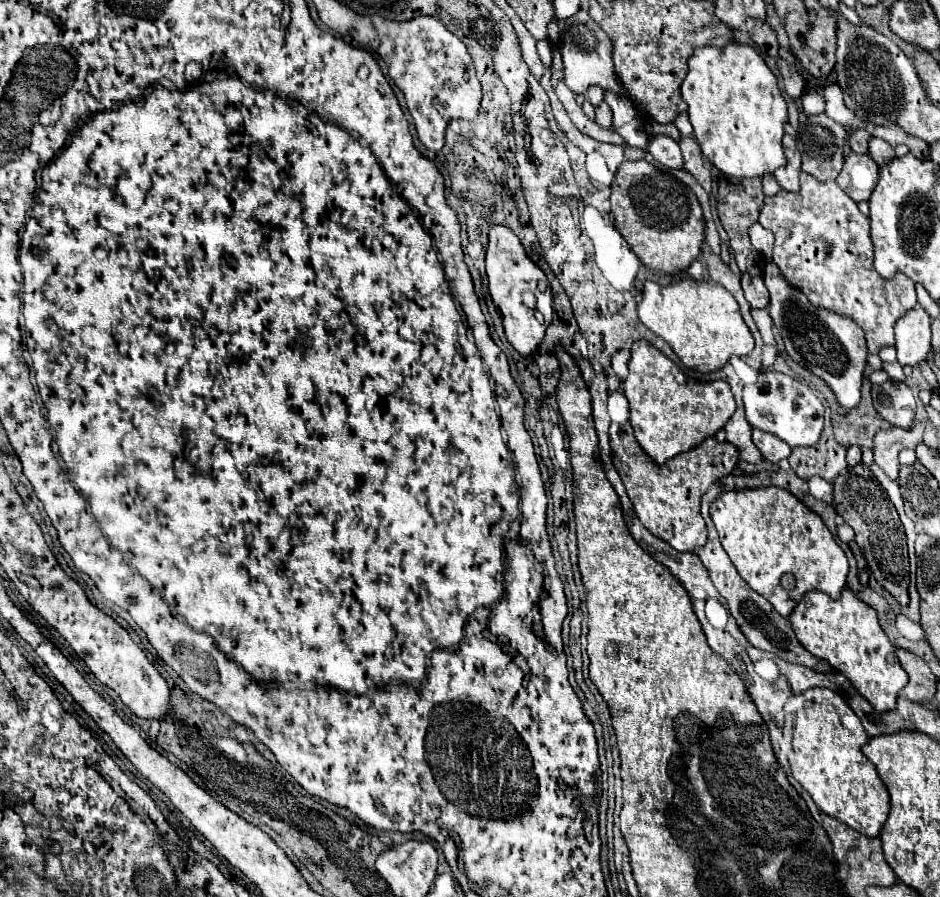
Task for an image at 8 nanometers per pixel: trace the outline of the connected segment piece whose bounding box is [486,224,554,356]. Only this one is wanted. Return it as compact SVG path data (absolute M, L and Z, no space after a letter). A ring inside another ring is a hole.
M496 224L490 228L490 240L486 246L486 274L488 274L488 292L496 304L496 308L502 314L504 330L508 342L522 354L530 354L536 350L536 346L542 342L546 328L552 322L552 292L550 288L546 292L538 290L538 282L544 276L544 272L526 256L518 236L504 224ZM524 292L532 292L536 298L536 306L528 308L524 306Z

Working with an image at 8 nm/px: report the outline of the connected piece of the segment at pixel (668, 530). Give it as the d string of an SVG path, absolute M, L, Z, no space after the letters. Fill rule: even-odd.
M612 422L608 434L614 468L618 470L626 486L638 520L654 536L662 538L678 552L696 552L706 542L706 522L700 514L700 498L714 482L722 480L734 470L738 462L736 446L732 446L730 442L718 442L716 438L708 438L696 448L682 452L660 466L640 448L630 422Z

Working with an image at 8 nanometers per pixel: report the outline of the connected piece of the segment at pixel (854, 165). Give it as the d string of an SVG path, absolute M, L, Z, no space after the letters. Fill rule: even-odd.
M850 154L844 160L844 168L836 178L838 186L854 202L868 200L876 186L876 180L878 180L878 164L862 154Z

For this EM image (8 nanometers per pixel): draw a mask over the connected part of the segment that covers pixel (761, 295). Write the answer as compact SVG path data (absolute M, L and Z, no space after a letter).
M742 274L742 290L752 308L768 308L770 298L768 298L768 290L764 286L762 276Z

